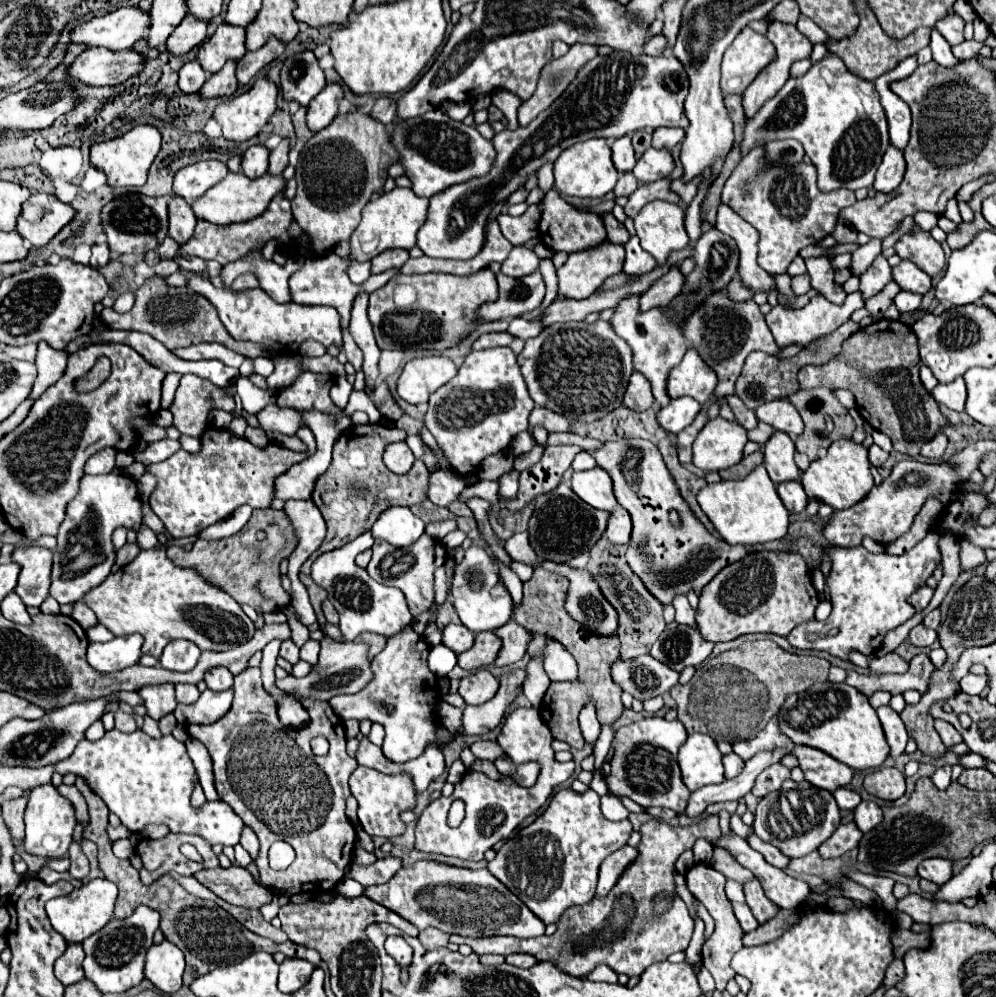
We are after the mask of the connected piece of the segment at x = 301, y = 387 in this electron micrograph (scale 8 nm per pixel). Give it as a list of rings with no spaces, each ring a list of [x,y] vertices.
[[[310,370],[298,374],[296,382],[278,392],[278,406],[290,406],[296,410],[320,410],[324,414],[340,416],[340,408],[330,400],[332,378],[324,374],[314,374]]]

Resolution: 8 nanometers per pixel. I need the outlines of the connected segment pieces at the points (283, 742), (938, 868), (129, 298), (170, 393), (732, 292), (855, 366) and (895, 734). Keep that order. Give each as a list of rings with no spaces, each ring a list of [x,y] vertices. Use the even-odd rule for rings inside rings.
[[[248,668],[246,672],[242,672],[242,674],[238,674],[238,676],[234,678],[234,702],[232,702],[232,708],[226,712],[226,716],[220,718],[218,722],[214,722],[214,724],[210,724],[210,726],[196,726],[196,724],[194,724],[194,726],[188,726],[188,734],[194,736],[194,738],[198,738],[198,740],[208,748],[208,752],[210,752],[212,766],[214,766],[214,784],[216,784],[216,790],[218,790],[220,800],[224,800],[230,808],[234,808],[234,812],[244,820],[246,826],[250,826],[250,828],[256,832],[256,836],[258,836],[258,840],[260,840],[260,858],[258,858],[254,864],[256,864],[258,870],[260,870],[260,880],[262,880],[262,884],[274,888],[278,894],[284,894],[284,896],[306,894],[306,892],[308,892],[308,894],[324,894],[324,892],[332,890],[332,888],[344,878],[346,866],[350,866],[350,862],[352,862],[352,854],[354,854],[354,852],[352,852],[352,840],[356,842],[356,832],[354,832],[350,820],[346,818],[344,808],[346,808],[346,798],[350,796],[348,778],[350,778],[350,774],[358,768],[358,762],[356,762],[356,758],[350,758],[350,756],[346,754],[344,724],[342,724],[342,720],[332,712],[332,706],[330,706],[326,700],[317,700],[314,698],[305,699],[293,694],[289,695],[299,701],[308,711],[308,714],[310,714],[310,722],[308,722],[306,726],[302,726],[302,728],[294,728],[294,730],[292,730],[292,728],[282,726],[282,722],[278,720],[278,704],[276,704],[276,698],[274,698],[272,694],[268,694],[268,692],[262,688],[260,670],[258,670],[258,668]],[[312,736],[326,736],[326,738],[328,738],[330,750],[328,750],[326,756],[314,756],[314,754],[312,754],[312,750],[310,750],[310,740],[312,740]],[[276,840],[284,840],[284,842],[292,844],[292,848],[296,850],[296,860],[294,860],[294,864],[288,866],[286,870],[280,870],[280,872],[276,872],[276,870],[272,870],[272,868],[268,866],[268,848],[270,848],[270,844],[276,842]]]
[[[928,858],[918,866],[918,874],[942,886],[952,878],[952,862],[946,858]]]
[[[126,292],[126,294],[120,294],[118,296],[118,300],[114,302],[114,310],[116,312],[126,312],[126,310],[130,310],[134,306],[134,294],[132,292]]]
[[[166,374],[164,382],[162,382],[162,408],[168,410],[172,406],[172,400],[174,400],[174,392],[178,388],[178,380],[180,376],[178,374]]]
[[[738,276],[728,284],[726,292],[728,292],[728,298],[730,298],[730,300],[746,300],[746,298],[750,298],[748,288],[742,284],[742,280],[740,280]]]
[[[878,320],[858,330],[842,344],[842,354],[826,366],[804,366],[798,372],[800,388],[846,388],[854,392],[862,418],[878,432],[892,438],[894,450],[918,456],[924,442],[946,424],[936,400],[918,378],[918,340],[910,326],[892,320]]]
[[[880,706],[876,712],[878,712],[878,718],[882,722],[886,742],[890,746],[890,756],[896,758],[896,756],[900,756],[904,752],[906,742],[908,742],[904,722],[900,720],[898,712],[894,712],[890,706]]]

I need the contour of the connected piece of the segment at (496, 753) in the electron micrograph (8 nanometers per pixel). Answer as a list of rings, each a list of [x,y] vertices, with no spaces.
[[[480,740],[480,742],[474,742],[474,744],[470,746],[470,750],[472,750],[474,756],[480,758],[480,760],[496,760],[496,758],[504,756],[504,750],[500,748],[498,742],[484,742],[484,740]]]

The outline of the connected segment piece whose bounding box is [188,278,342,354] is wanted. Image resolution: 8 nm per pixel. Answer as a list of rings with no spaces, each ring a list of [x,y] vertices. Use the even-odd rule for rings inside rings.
[[[190,278],[188,288],[196,294],[206,296],[218,308],[220,320],[234,340],[250,340],[250,342],[266,344],[280,354],[296,354],[298,346],[310,338],[322,342],[324,346],[330,344],[342,346],[340,316],[332,306],[302,306],[296,302],[278,304],[262,288],[234,292],[234,290],[226,290],[226,286],[214,288],[210,280],[202,280],[202,278]]]

